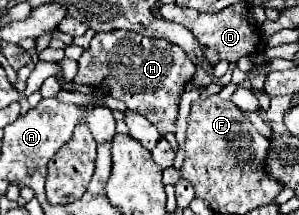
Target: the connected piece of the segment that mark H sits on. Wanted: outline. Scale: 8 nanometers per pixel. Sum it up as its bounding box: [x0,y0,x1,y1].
[74,30,196,134]

